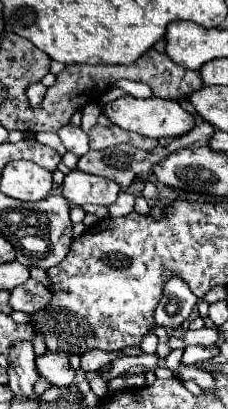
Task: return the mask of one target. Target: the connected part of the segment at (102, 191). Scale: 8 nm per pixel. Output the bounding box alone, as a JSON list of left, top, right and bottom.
[62,170,120,206]

